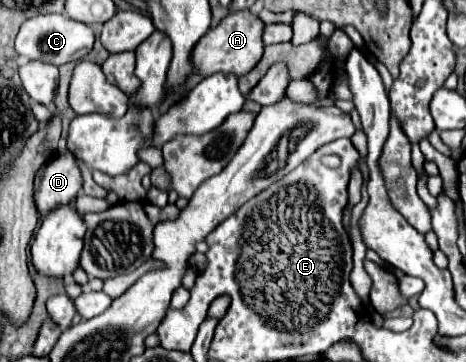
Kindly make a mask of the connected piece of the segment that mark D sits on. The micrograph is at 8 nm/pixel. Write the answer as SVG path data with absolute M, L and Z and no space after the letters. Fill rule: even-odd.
M71 152L57 154L35 176L33 200L41 220L59 206L71 204L83 186L77 160Z

